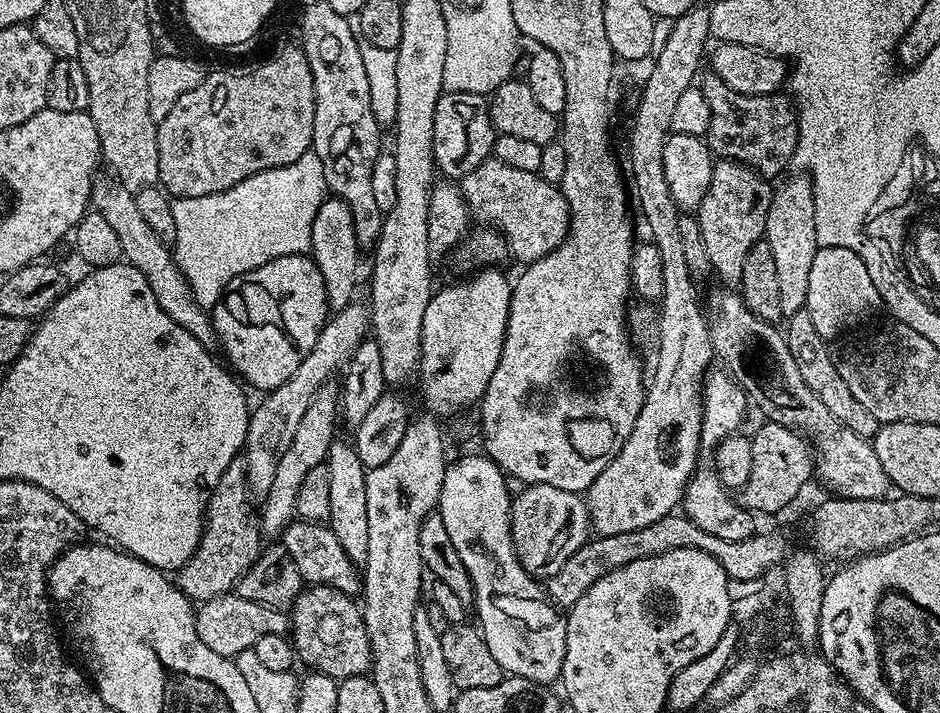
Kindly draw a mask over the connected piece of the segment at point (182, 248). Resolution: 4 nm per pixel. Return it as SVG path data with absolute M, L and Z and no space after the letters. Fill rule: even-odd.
M308 151L286 166L262 170L225 192L202 198L175 197L174 255L198 306L212 309L228 283L274 258L311 253L314 214L326 198L328 187L318 154Z

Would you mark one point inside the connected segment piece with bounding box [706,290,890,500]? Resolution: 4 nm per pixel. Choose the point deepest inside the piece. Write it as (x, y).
(758, 356)

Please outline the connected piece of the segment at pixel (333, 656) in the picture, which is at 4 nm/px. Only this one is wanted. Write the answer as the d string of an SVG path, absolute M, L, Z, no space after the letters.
M313 584L305 587L298 599L290 606L290 639L301 665L309 664L308 668L312 672L328 675L337 682L365 675L371 669L370 638L366 634L361 605L353 597L347 596L342 590L330 587L329 584Z

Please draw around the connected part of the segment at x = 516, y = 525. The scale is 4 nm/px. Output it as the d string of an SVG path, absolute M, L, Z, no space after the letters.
M529 484L521 489L512 498L512 545L526 571L547 578L558 574L571 556L588 543L588 506L581 493L558 490L558 486Z

